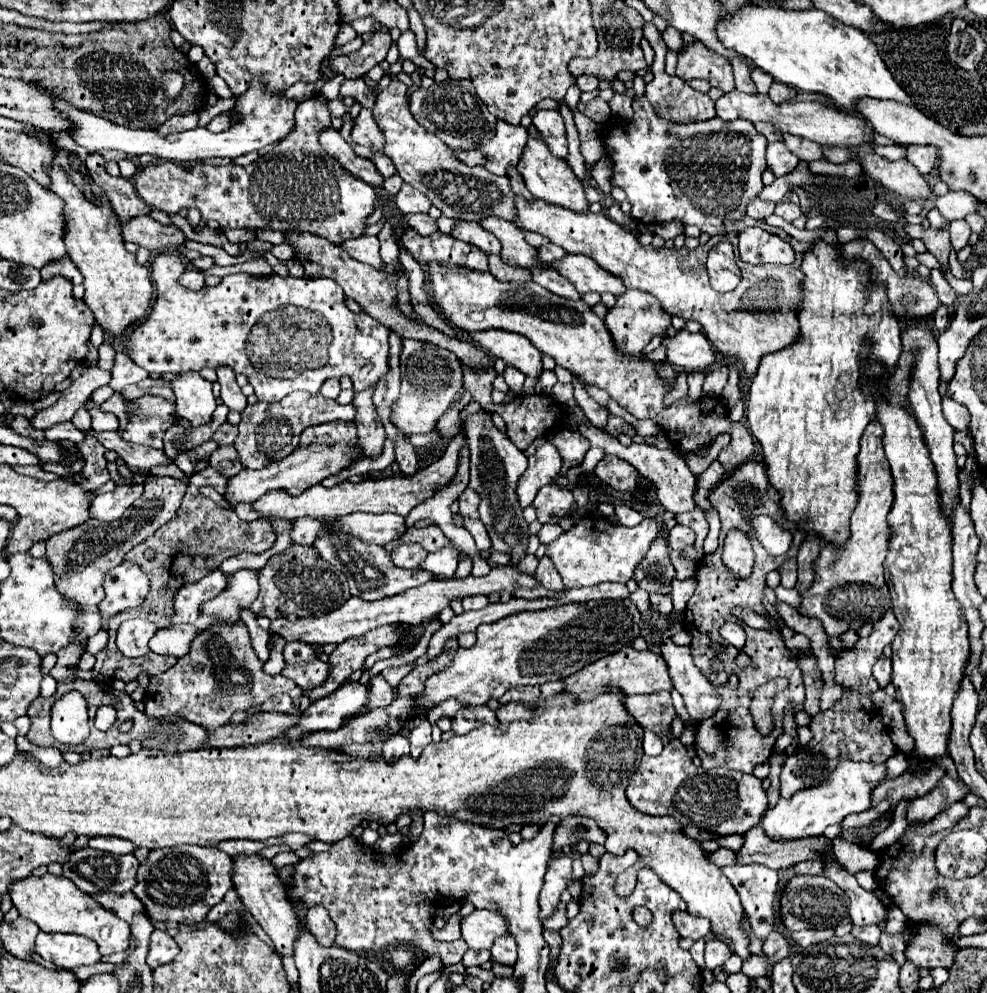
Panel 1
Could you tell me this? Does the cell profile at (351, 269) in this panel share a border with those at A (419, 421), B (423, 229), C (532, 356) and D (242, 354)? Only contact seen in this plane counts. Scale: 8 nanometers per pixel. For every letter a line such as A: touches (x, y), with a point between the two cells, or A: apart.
A: touches (435, 346)
B: apart
C: touches (480, 348)
D: touches (331, 279)

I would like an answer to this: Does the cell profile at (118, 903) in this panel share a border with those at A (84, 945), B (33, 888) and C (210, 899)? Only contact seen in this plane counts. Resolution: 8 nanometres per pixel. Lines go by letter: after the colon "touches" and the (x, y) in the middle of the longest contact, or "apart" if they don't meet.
A: apart
B: touches (108, 909)
C: touches (139, 901)

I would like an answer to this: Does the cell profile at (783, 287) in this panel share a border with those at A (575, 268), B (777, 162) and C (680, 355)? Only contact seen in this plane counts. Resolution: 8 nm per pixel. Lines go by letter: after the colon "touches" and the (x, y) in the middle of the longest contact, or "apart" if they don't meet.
A: touches (600, 266)
B: apart
C: touches (710, 342)

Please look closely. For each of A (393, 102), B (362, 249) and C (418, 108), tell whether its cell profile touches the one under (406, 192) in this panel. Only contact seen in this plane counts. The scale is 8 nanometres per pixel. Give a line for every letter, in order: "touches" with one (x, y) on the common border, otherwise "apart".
A: touches (419, 191)
B: apart
C: apart

